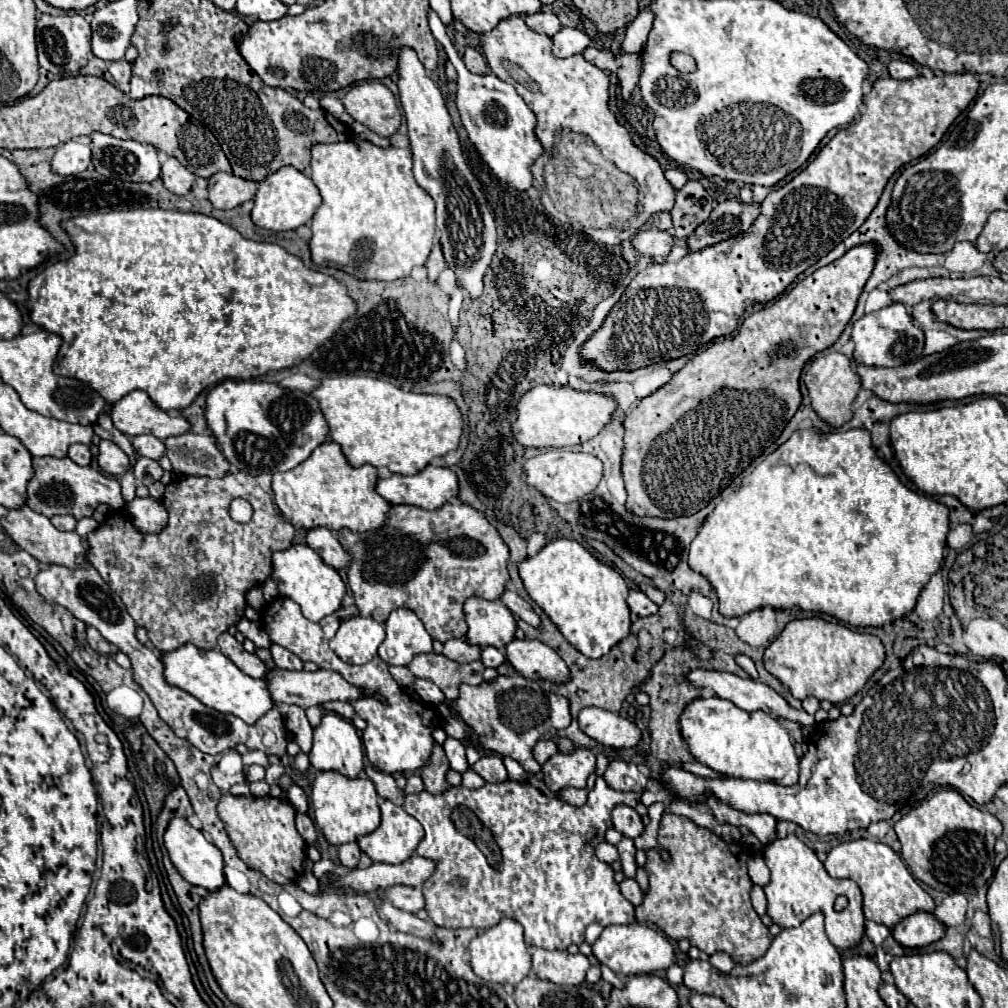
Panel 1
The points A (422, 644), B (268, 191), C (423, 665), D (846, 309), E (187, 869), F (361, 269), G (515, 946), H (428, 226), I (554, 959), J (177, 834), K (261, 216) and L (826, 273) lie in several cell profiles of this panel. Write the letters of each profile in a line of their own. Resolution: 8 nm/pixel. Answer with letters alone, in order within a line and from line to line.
A
B K
C
D L
E J
F H
G
I

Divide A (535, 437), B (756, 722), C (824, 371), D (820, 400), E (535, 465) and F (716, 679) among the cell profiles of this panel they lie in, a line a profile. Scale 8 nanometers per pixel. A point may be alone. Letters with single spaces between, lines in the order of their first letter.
A
B
C D
E
F

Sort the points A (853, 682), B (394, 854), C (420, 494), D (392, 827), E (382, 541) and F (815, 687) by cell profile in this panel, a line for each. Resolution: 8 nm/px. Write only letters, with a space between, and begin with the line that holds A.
A F
B D
C
E

